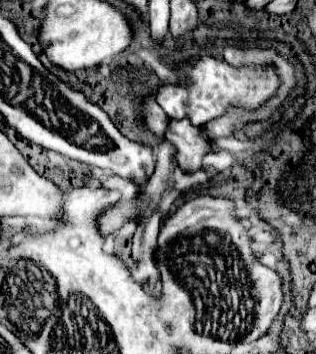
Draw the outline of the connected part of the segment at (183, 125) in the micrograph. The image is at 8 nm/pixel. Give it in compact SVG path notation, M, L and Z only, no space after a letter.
M173 120L167 126L165 138L173 144L175 166L183 172L195 172L201 168L201 160L207 154L209 138L203 128L193 126L191 120Z

